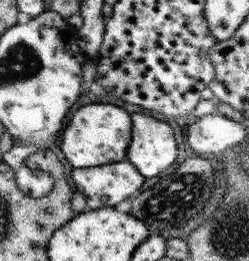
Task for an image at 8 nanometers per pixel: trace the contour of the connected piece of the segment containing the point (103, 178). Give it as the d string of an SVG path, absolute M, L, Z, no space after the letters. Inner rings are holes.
M130 162L106 164L98 168L74 168L72 180L86 200L86 210L114 207L140 190L146 180Z

